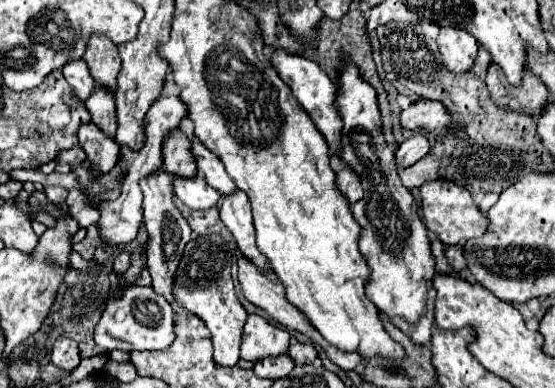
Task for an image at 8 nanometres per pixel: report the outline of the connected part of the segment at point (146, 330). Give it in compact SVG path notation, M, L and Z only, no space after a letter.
M110 271L109 280L113 295L107 307L101 313L101 321L95 327L95 343L107 351L155 351L167 349L175 339L173 329L173 309L171 305L153 291L153 287L129 287L121 291L119 297L118 278L114 271Z

